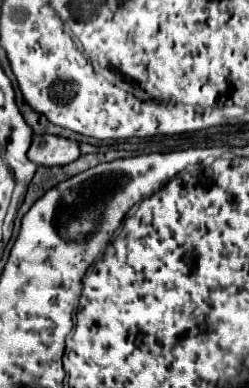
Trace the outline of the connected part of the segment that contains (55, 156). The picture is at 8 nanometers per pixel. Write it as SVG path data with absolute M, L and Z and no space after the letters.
M53 134L35 136L27 152L27 158L39 166L65 166L69 162L75 162L79 156L81 152L75 140Z

